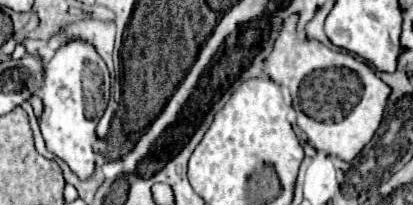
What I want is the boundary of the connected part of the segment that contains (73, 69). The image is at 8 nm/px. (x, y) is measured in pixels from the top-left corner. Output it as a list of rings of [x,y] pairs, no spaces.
[[[70,39],[66,41],[56,55],[48,61],[44,71],[44,83],[40,87],[44,113],[40,117],[40,129],[46,141],[46,147],[60,159],[64,159],[70,169],[80,177],[86,179],[94,173],[94,143],[96,137],[96,119],[86,119],[84,115],[84,101],[82,101],[82,69],[88,59],[96,57],[96,49],[92,43],[84,39]]]

